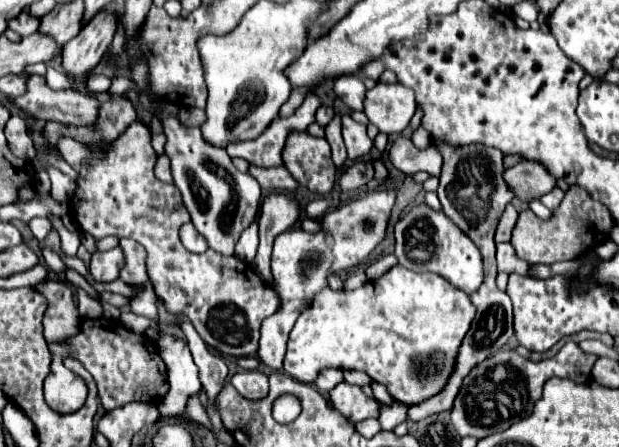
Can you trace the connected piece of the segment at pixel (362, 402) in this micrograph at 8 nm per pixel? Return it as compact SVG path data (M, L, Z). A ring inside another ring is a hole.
M343 381L329 393L329 397L332 407L341 411L341 415L345 415L351 423L371 417L379 419L379 411L381 411L379 402L365 395L357 385L349 385Z

